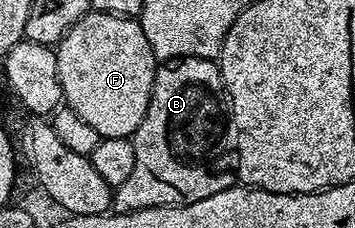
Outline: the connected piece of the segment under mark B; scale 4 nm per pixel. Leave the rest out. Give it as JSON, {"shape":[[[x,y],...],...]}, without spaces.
{"shape":[[[179,56],[176,60],[162,61],[155,69],[155,81],[153,82],[153,90],[151,91],[151,101],[145,110],[145,118],[141,118],[141,126],[137,126],[133,143],[135,146],[135,161],[133,162],[133,174],[129,174],[129,178],[125,178],[125,182],[121,182],[113,192],[113,208],[115,212],[136,212],[137,210],[145,210],[146,208],[173,208],[184,204],[192,204],[198,200],[209,198],[213,194],[217,194],[226,188],[234,188],[237,184],[237,176],[234,171],[231,172],[215,172],[215,163],[222,158],[233,144],[233,129],[229,123],[229,108],[225,103],[225,89],[223,79],[219,73],[219,65],[215,60],[206,60],[205,58],[197,58],[196,56]]]}

